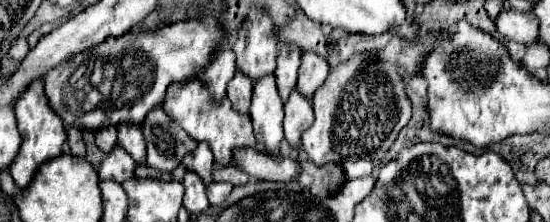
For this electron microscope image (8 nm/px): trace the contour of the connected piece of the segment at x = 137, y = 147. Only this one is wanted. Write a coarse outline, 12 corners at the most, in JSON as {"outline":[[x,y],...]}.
{"outline":[[119,123],[119,145],[145,161],[141,125]]}

